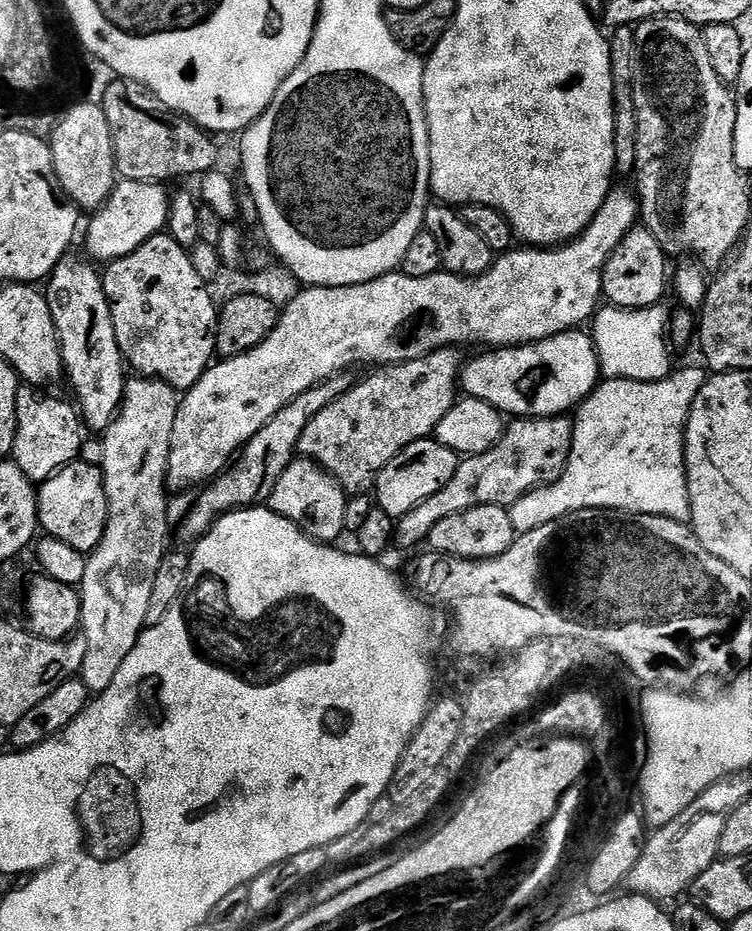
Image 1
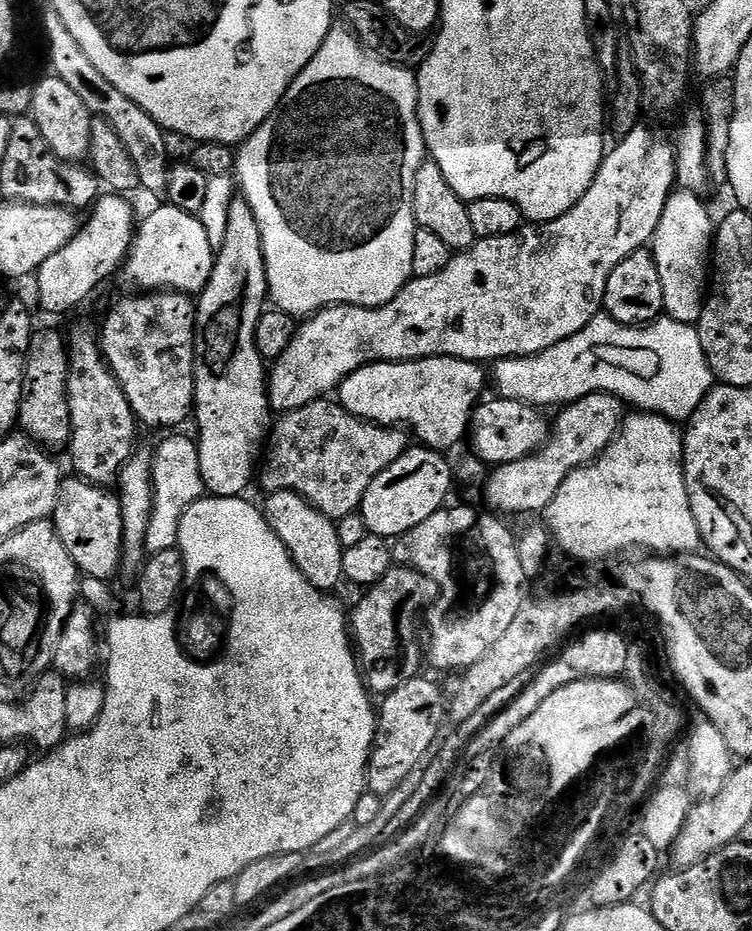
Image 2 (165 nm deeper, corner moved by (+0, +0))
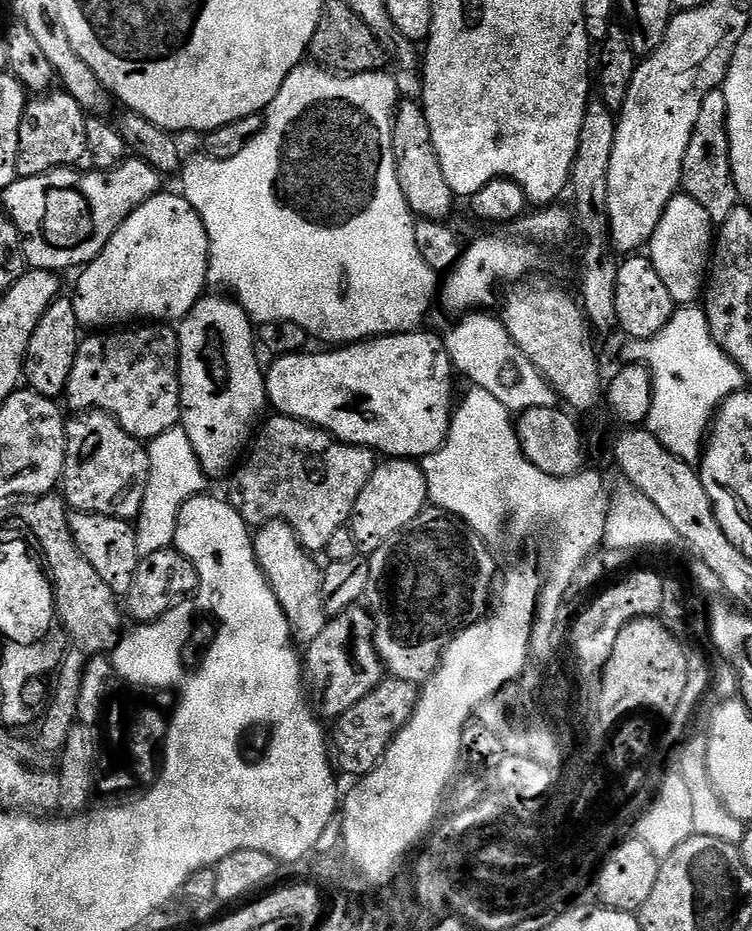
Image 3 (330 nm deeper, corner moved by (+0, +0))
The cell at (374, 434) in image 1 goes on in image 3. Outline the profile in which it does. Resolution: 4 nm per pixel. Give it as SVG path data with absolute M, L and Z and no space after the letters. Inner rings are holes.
M270 416L255 433L248 457L231 473L230 503L249 526L286 520L309 552L323 553L330 537L351 521L358 494L378 467L377 453L360 444L346 444L301 420Z

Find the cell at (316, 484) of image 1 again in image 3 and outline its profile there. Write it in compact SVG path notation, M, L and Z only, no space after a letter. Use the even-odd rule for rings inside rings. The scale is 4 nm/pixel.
M271 520L259 525L252 537L252 545L258 566L270 582L295 639L310 642L318 638L330 617L324 609L324 573L321 565L316 565L317 557L305 548L286 520Z

